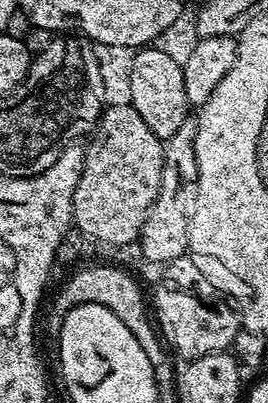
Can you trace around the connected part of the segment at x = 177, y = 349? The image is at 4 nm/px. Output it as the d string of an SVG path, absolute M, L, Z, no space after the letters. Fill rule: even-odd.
M186 256L168 263L162 269L165 271L153 290L153 298L151 294L151 306L155 311L159 333L166 347L178 359L181 357L184 360L228 351L238 330L242 329L238 311L233 311L225 303L224 296L213 287L212 280L192 260L192 257Z

